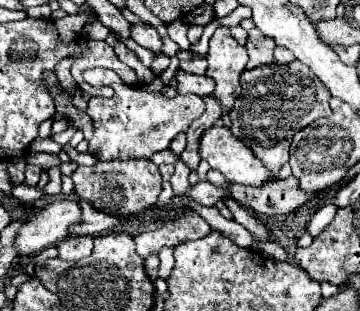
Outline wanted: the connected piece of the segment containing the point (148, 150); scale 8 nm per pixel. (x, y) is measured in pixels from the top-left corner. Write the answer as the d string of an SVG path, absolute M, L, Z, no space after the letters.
M89 69L83 73L83 79L89 85L113 87L115 95L111 99L105 97L91 97L87 115L93 123L93 137L89 141L87 153L97 157L99 161L111 159L149 159L153 153L163 151L169 143L179 135L185 133L187 127L199 119L205 111L205 103L197 95L175 95L165 97L163 93L149 93L143 91L141 85L127 85L123 83L115 71L109 69Z

